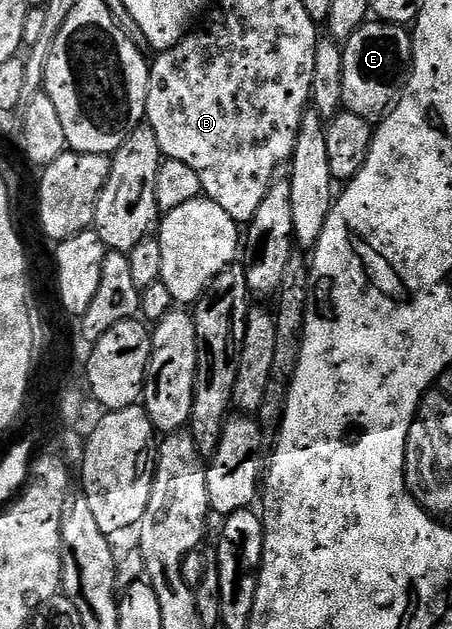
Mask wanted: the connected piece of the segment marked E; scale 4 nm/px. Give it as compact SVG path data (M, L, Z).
M372 19L343 42L343 108L373 123L379 122L404 92L412 64L412 35L403 24L385 24Z

